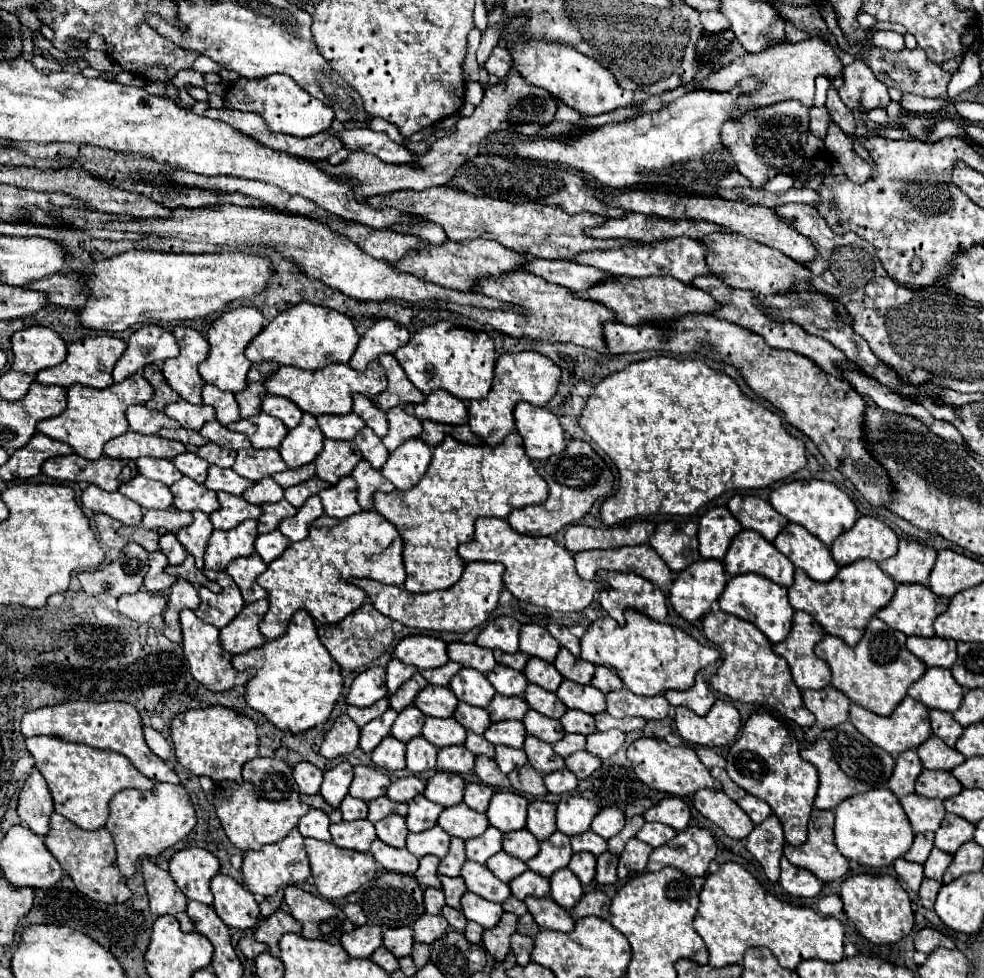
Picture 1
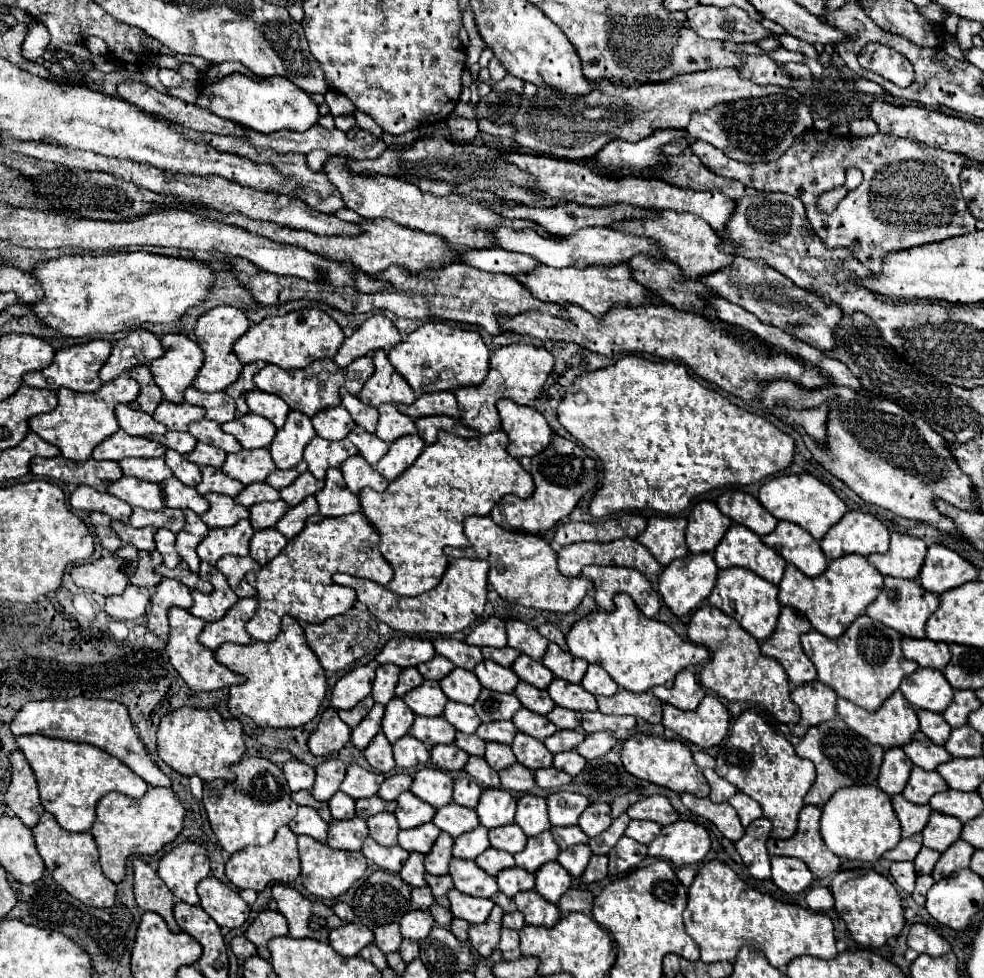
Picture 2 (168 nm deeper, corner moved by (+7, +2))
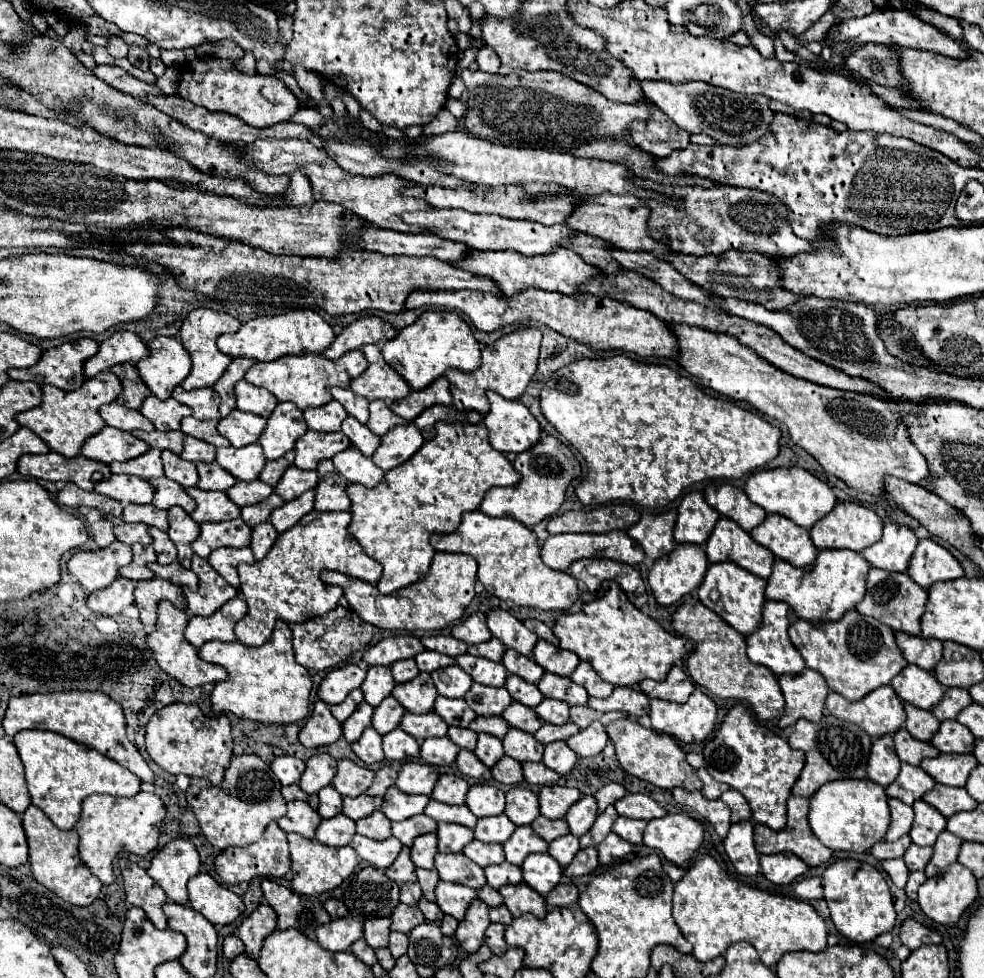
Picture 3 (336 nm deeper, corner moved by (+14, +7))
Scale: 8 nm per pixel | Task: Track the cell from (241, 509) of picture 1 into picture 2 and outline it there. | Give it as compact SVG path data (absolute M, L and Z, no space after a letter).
M207 494L205 496L211 504L211 508L201 516L201 520L209 528L229 528L237 524L243 518L249 518L249 510L241 504L237 504L231 496L225 494Z

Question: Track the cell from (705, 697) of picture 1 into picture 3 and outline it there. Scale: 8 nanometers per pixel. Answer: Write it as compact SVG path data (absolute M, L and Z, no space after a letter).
M674 665L668 673L668 677L664 681L652 681L652 679L644 679L640 683L640 691L648 697L656 697L656 699L666 699L666 701L674 701L674 703L686 703L690 693L694 691L694 683L688 677L688 673Z

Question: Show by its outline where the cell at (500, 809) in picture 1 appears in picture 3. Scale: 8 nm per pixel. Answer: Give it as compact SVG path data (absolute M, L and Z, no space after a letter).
M472 785L466 793L466 807L476 817L504 813L504 791L494 785Z

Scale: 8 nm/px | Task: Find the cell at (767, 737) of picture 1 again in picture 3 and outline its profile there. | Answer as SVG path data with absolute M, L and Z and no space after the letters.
M734 705L724 717L716 735L704 745L704 759L708 773L736 791L740 791L752 807L756 823L764 823L774 831L786 825L786 799L804 769L804 753L792 749L778 735L758 725L744 705Z

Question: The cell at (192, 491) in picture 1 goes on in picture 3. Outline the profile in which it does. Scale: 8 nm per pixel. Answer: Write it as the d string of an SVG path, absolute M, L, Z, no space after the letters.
M158 477L150 481L154 487L154 505L158 509L170 509L174 505L182 507L186 513L194 511L194 501L188 497L186 489L168 477Z

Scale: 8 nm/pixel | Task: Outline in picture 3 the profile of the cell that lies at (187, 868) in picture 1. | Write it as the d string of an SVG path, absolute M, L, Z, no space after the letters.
M174 839L154 855L148 875L164 889L168 899L186 905L188 903L186 883L190 877L198 873L198 869L200 857L196 847L188 839Z

